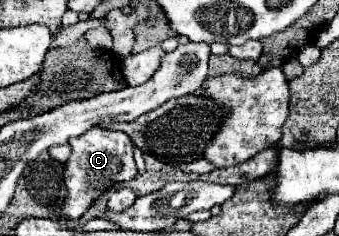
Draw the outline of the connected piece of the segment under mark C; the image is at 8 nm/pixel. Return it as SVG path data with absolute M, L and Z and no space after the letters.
M91 128L77 140L69 140L73 148L73 156L65 164L63 180L67 184L67 200L61 210L65 218L77 220L83 216L83 212L89 208L89 204L99 198L107 188L111 188L117 182L133 180L137 176L137 166L133 160L133 142L125 132L105 130L105 128Z

